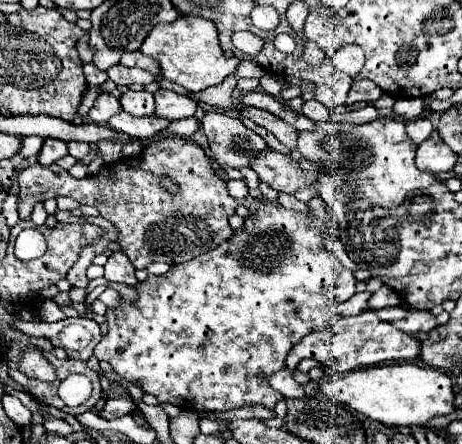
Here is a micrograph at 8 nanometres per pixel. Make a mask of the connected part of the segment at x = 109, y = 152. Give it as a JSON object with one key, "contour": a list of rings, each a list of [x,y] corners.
{"contour":[[[106,139],[98,141],[98,149],[102,151],[106,163],[112,163],[112,161],[116,163],[122,157],[122,147],[124,147],[122,141],[106,141]]]}

